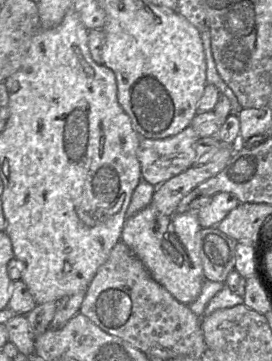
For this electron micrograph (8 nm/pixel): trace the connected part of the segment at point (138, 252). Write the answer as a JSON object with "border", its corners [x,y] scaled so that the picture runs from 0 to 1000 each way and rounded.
{"border":[[[544,568],[471,601],[449,637],[445,668],[522,723],[563,773],[596,789],[647,831],[710,839],[735,817],[757,776],[728,701],[724,645],[743,634],[728,582],[603,596]]]}

